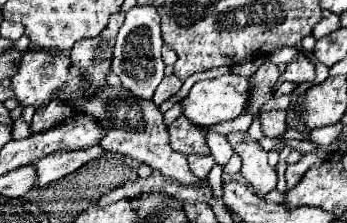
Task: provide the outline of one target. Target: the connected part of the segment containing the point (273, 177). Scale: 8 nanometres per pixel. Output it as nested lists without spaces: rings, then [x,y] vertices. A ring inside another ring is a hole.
[[[231,132],[227,134],[233,150],[241,156],[243,168],[241,176],[249,186],[253,186],[255,194],[265,196],[277,186],[277,172],[267,164],[267,152],[247,136],[247,132]]]

